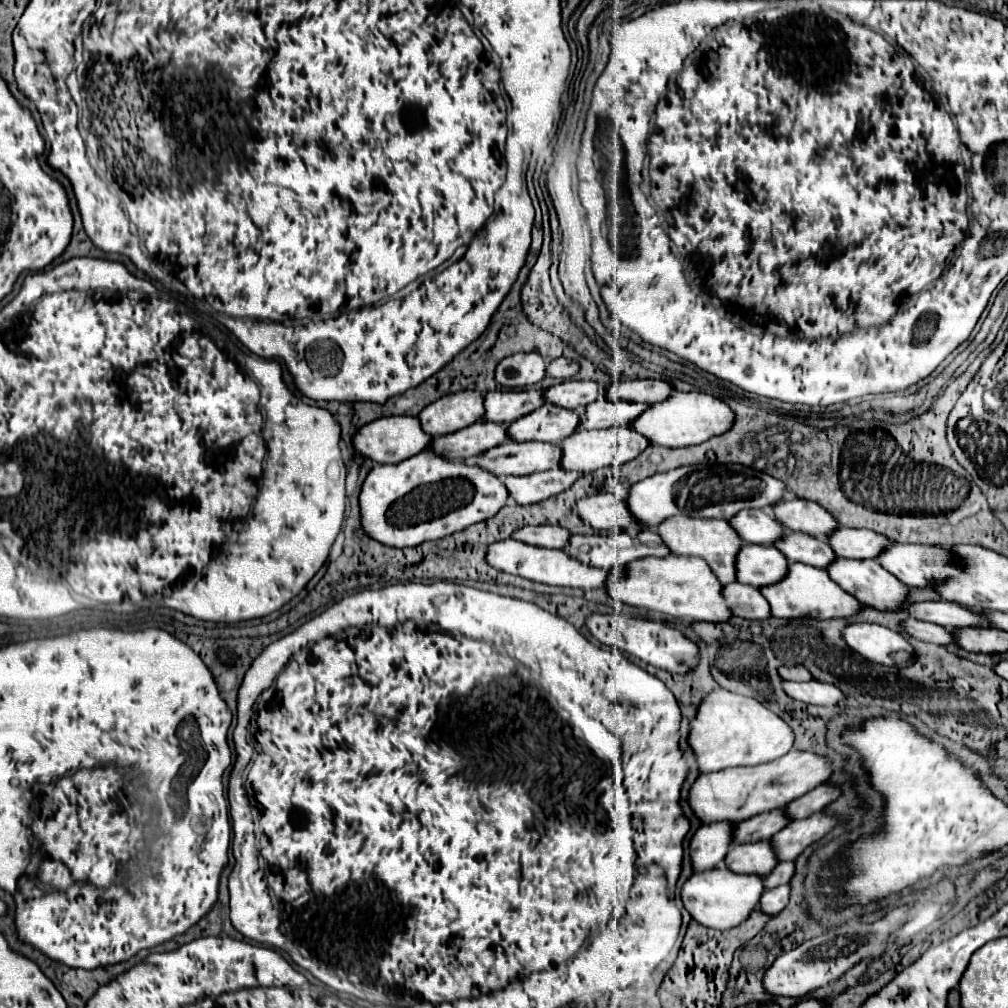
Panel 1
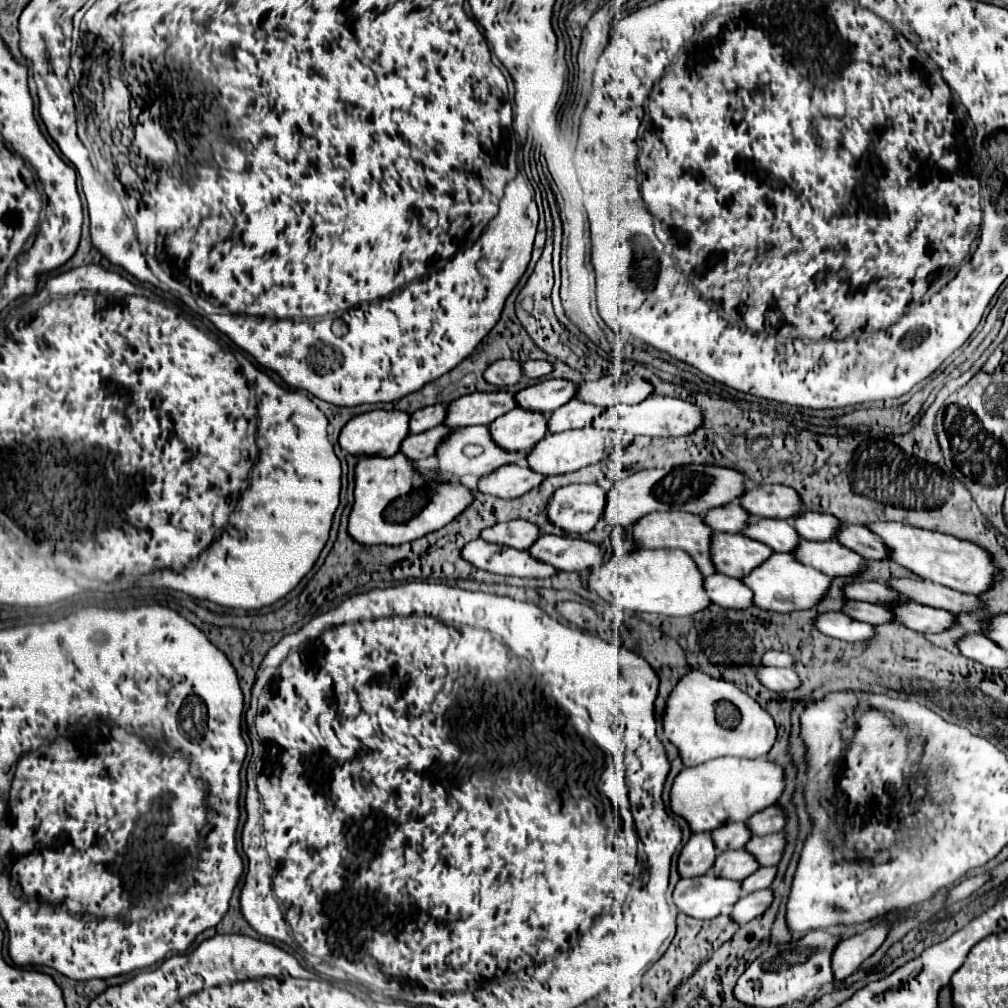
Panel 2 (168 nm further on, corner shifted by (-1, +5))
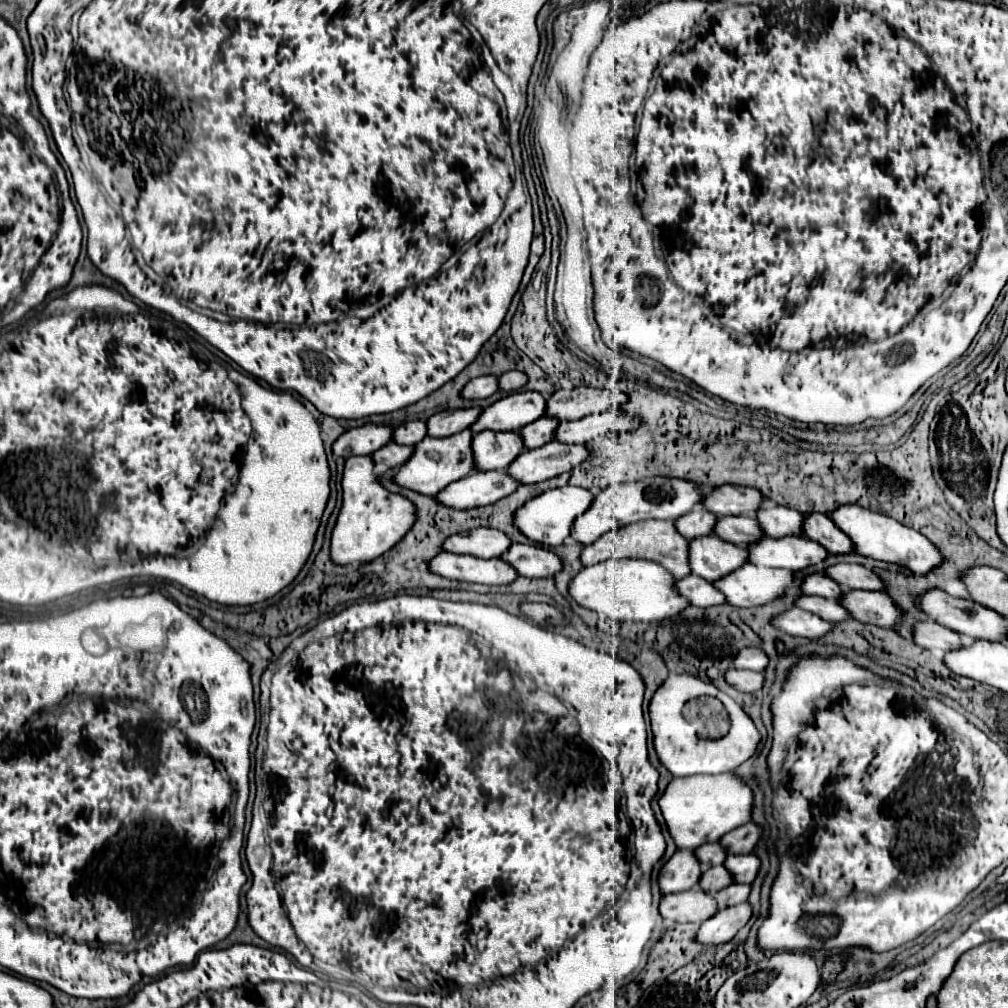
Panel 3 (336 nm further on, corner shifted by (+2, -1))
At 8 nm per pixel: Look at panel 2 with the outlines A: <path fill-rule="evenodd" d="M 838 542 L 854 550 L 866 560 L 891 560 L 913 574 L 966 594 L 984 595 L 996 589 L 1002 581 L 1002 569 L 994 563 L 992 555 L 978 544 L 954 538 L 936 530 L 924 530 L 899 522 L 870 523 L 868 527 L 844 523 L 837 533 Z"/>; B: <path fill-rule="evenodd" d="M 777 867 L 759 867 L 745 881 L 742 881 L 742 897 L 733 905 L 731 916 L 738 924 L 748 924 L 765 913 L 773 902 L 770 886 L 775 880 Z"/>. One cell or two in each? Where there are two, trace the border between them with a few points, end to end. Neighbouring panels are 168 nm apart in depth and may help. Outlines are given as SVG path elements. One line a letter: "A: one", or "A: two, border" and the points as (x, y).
A: two, border (868, 526), (889, 549), (890, 557)
B: two, border (769, 887), (756, 889), (742, 895)

